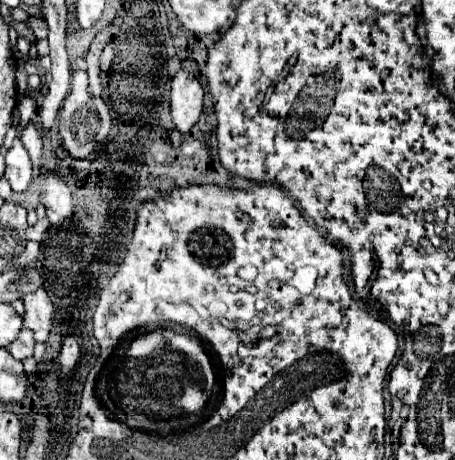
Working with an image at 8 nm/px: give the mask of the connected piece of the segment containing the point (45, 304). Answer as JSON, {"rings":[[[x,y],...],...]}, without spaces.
{"rings":[[[38,288],[36,292],[26,294],[22,302],[24,302],[24,314],[22,314],[24,328],[34,332],[36,342],[46,342],[48,332],[52,328],[52,312],[54,312],[54,306],[46,290]]]}

